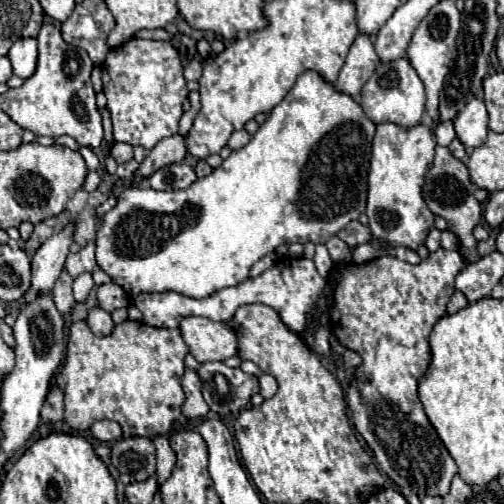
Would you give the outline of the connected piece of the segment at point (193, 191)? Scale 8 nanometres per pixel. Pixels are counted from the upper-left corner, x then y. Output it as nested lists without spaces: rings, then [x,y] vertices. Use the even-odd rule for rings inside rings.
[[[303,72],[295,86],[287,92],[287,96],[269,112],[267,120],[263,126],[259,126],[259,130],[255,132],[255,136],[251,138],[251,142],[247,146],[243,146],[241,150],[231,152],[231,156],[227,160],[223,160],[223,164],[213,170],[209,176],[199,178],[197,182],[193,182],[187,190],[173,190],[173,192],[157,192],[153,188],[137,188],[137,186],[129,186],[119,194],[119,202],[113,210],[109,210],[103,216],[103,222],[99,226],[97,232],[97,264],[103,272],[107,272],[111,276],[111,280],[121,286],[127,296],[133,300],[143,292],[163,292],[163,290],[175,290],[177,294],[189,296],[189,298],[207,298],[223,288],[229,286],[237,286],[239,282],[245,282],[249,278],[249,270],[255,262],[259,262],[263,256],[271,254],[275,248],[283,246],[283,244],[293,244],[293,242],[315,242],[315,244],[325,244],[331,236],[335,236],[341,228],[345,228],[349,222],[357,220],[363,212],[365,212],[365,202],[367,202],[367,170],[369,170],[369,158],[371,158],[371,140],[375,134],[375,124],[367,122],[367,118],[363,118],[363,110],[359,110],[359,104],[347,96],[347,94],[339,94],[329,82],[325,82],[319,74],[315,72]]]

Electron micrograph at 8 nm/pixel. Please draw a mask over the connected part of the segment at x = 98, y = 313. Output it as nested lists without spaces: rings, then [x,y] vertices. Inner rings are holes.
[[[95,306],[95,308],[89,310],[87,324],[89,324],[91,332],[97,334],[97,336],[105,336],[105,334],[109,334],[109,332],[113,330],[113,326],[115,326],[113,320],[111,320],[111,314],[105,312],[105,310],[99,308],[99,306]]]

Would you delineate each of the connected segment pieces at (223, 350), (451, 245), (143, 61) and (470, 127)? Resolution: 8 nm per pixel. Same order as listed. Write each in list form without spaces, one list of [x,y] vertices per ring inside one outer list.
[[[189,316],[183,318],[179,330],[197,362],[225,360],[237,354],[237,336],[221,322]]]
[[[451,230],[441,232],[441,248],[447,248],[447,250],[459,250],[459,238],[457,238]]]
[[[131,38],[127,44],[107,54],[101,72],[115,142],[129,142],[131,146],[145,146],[151,150],[159,140],[177,134],[189,90],[183,78],[179,50],[171,42]]]
[[[473,98],[455,118],[455,132],[467,150],[479,148],[487,140],[487,110],[483,100]]]

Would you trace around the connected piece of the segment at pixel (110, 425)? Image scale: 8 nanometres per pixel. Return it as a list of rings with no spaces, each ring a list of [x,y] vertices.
[[[97,420],[91,426],[91,434],[95,440],[101,440],[101,442],[117,440],[117,438],[121,438],[121,426],[113,420]]]

